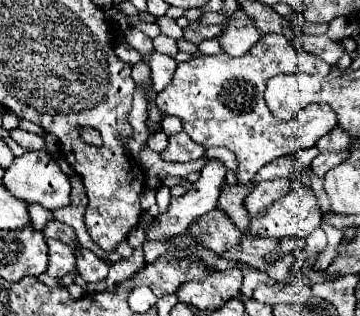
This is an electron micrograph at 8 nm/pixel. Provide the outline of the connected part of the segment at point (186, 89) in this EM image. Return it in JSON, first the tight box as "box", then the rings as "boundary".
{"box":[156,33,338,183],"boundary":[[[266,33],[242,57],[230,57],[226,53],[220,53],[220,55],[200,55],[200,57],[188,59],[184,63],[178,63],[170,85],[166,85],[166,89],[162,93],[158,93],[156,105],[164,115],[180,117],[184,121],[184,131],[196,143],[204,145],[204,149],[226,147],[226,149],[234,151],[236,159],[240,163],[236,177],[240,183],[248,183],[248,179],[252,179],[270,161],[282,157],[282,155],[288,155],[288,153],[298,153],[302,149],[314,147],[320,137],[328,135],[338,125],[336,113],[326,105],[310,105],[298,115],[298,119],[294,119],[294,123],[278,123],[270,115],[262,93],[264,93],[266,81],[280,73],[310,73],[316,77],[324,77],[330,73],[330,65],[324,63],[316,55],[296,51],[286,37],[276,35],[276,33]]]}

